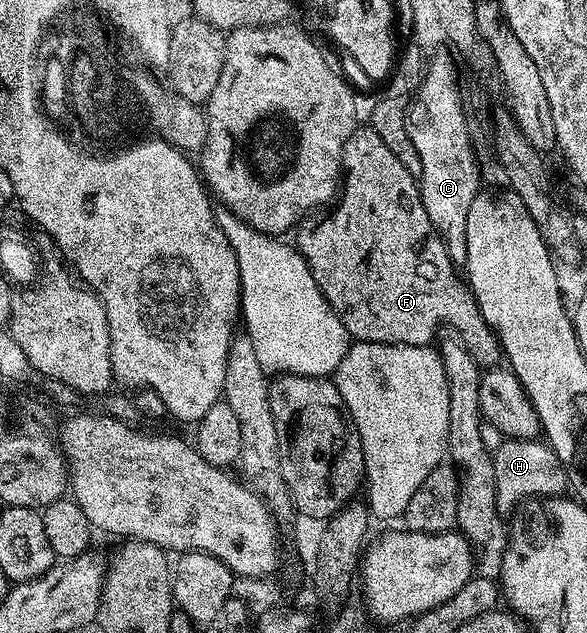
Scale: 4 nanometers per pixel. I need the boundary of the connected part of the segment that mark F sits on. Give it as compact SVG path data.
M368 125L355 126L342 147L342 170L344 178L340 183L338 208L315 227L299 226L296 246L306 258L320 293L340 317L351 340L425 347L435 342L434 334L441 327L450 326L454 330L451 332L472 353L479 368L497 368L503 358L497 334L484 321L478 302L470 291L470 284L450 260L445 241L429 220L421 201L419 180L414 179L404 165L400 165L396 153L392 153L392 149L384 145L380 133Z

